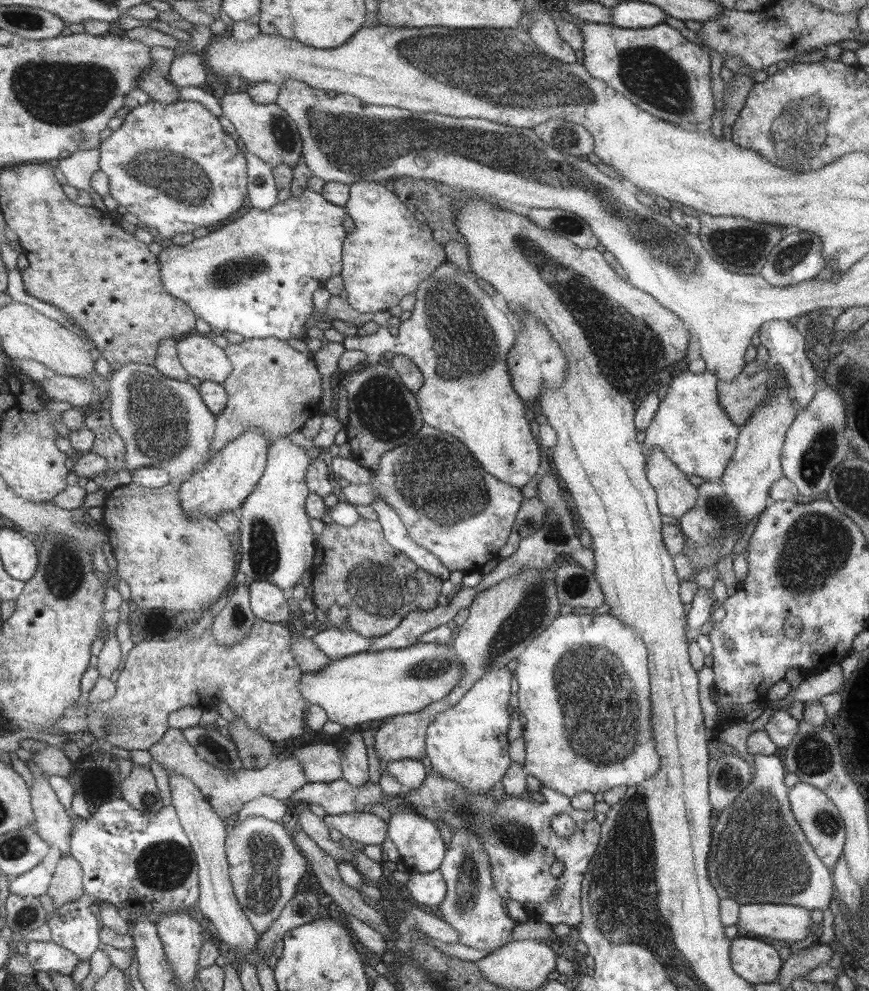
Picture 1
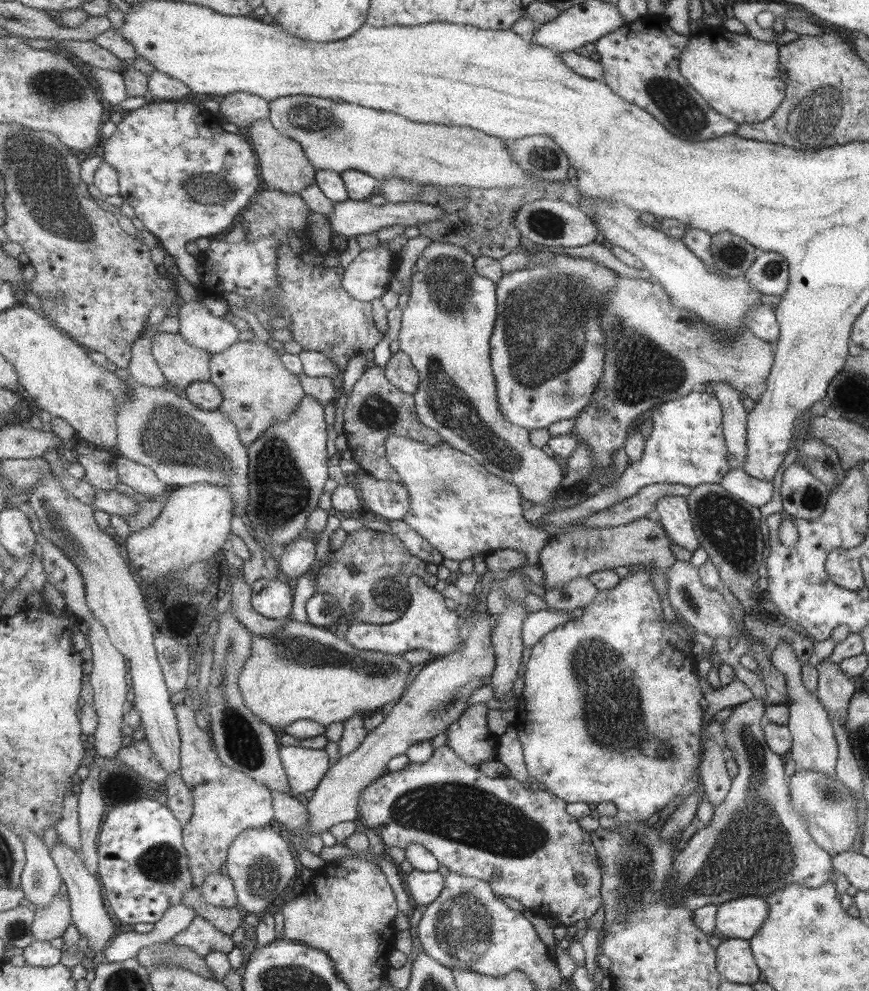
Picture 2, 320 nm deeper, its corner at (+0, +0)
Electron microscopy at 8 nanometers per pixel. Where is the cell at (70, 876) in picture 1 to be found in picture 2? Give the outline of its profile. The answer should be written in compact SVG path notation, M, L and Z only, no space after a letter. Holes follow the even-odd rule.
M67 890L56 896L51 906L36 910L33 925L34 940L49 941L61 938L72 924L72 906Z

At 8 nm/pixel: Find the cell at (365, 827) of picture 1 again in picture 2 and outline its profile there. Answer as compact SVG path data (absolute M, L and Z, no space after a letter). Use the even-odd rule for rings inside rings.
M272 789L275 806L275 820L281 822L287 831L298 831L308 825L311 818L307 806L303 806L297 798L290 794Z

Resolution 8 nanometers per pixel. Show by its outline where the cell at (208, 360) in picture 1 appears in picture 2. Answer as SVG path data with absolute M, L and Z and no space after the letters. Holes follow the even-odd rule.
M159 333L152 340L153 356L170 386L183 398L191 383L210 381L212 354L191 346L183 335Z

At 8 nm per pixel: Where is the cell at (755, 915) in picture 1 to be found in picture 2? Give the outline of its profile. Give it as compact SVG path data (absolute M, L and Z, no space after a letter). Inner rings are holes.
M742 896L716 905L715 934L722 939L750 940L766 918L763 897Z

